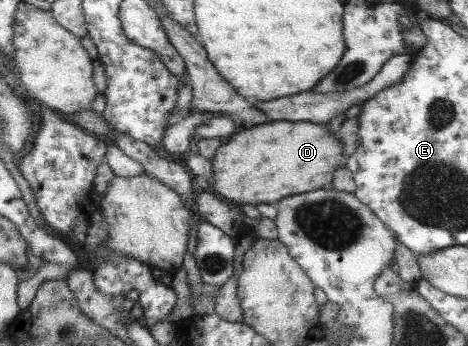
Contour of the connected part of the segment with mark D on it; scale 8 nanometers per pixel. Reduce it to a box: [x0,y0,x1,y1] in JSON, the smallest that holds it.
[209,121,344,205]

